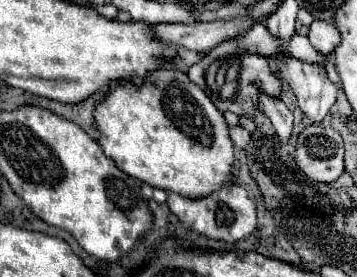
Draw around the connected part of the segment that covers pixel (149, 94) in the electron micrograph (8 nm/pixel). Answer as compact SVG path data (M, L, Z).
M158 69L146 83L134 87L132 83L120 83L96 105L96 127L100 131L102 151L130 177L140 179L156 189L172 191L182 197L202 199L222 189L222 185L234 183L234 143L230 139L228 123L224 115L216 109L210 97L188 79L180 69Z

